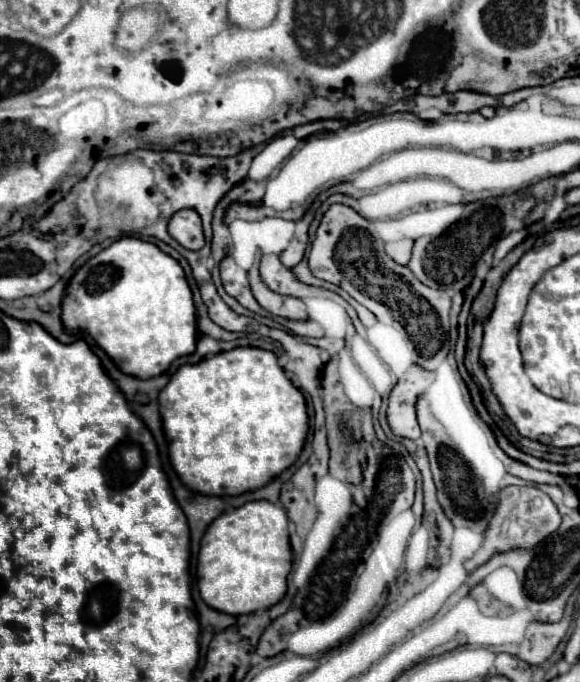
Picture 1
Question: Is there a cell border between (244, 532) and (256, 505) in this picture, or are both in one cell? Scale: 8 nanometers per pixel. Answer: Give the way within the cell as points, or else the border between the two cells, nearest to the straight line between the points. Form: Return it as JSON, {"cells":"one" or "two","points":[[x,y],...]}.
{"cells":"one","points":[[252,520]]}

